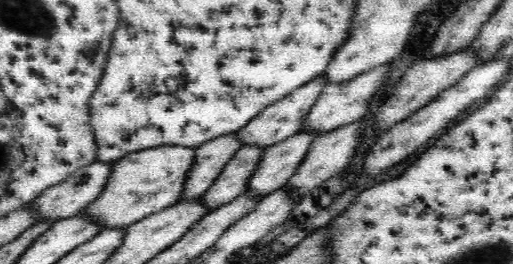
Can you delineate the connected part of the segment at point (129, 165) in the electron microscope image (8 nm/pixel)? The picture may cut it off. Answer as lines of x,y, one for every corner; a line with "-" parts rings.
163,145
154,149
141,150
125,154
123,158
112,162
112,171
103,187
102,193
83,212
105,228
125,228
139,222
142,218
155,214
164,208
173,206
182,198
184,184
196,158
195,147

